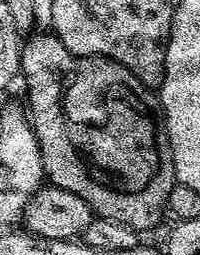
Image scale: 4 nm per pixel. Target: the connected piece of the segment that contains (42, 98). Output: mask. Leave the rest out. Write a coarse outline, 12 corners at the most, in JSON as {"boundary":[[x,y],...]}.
{"boundary":[[26,36],[50,186],[157,226],[177,182],[158,94]]}

